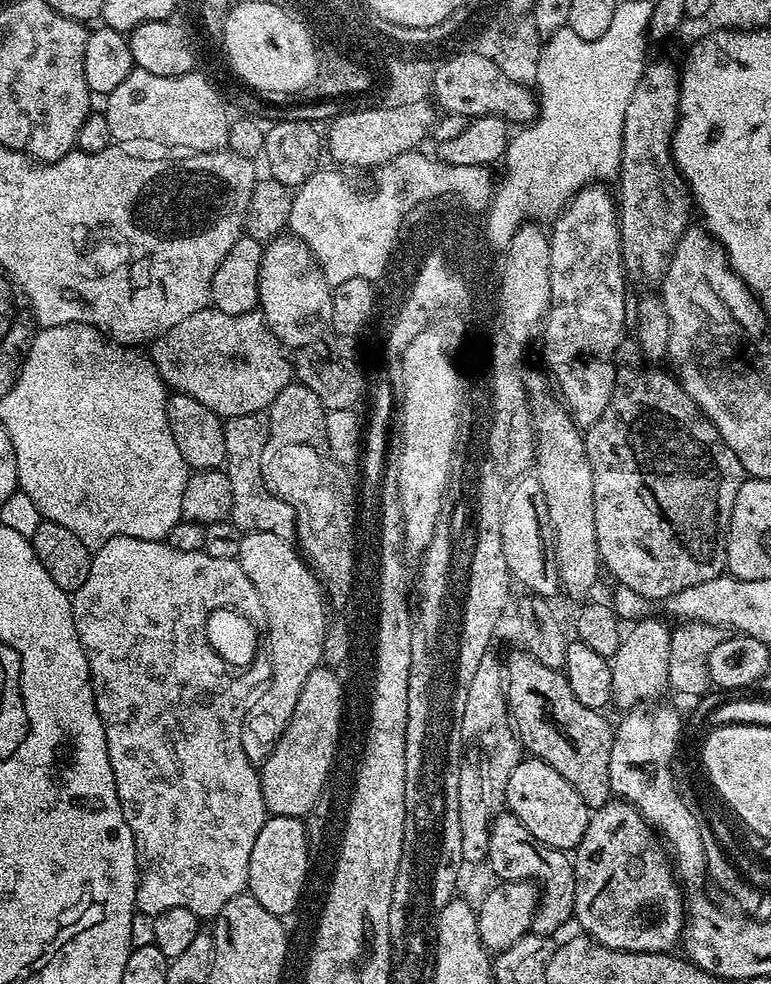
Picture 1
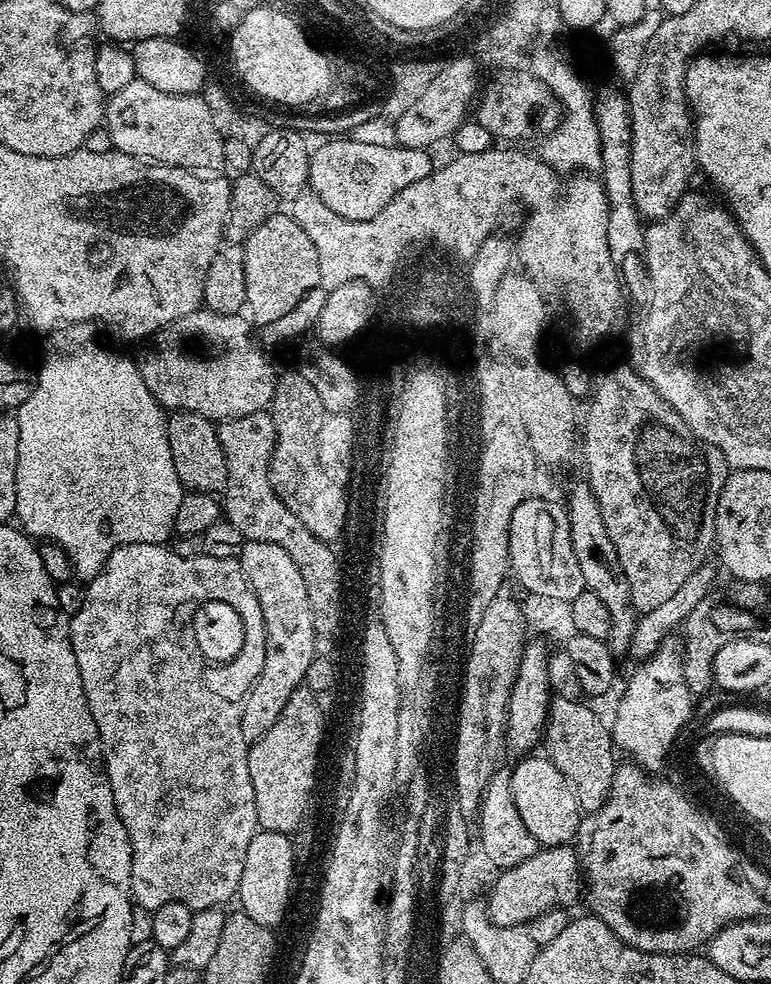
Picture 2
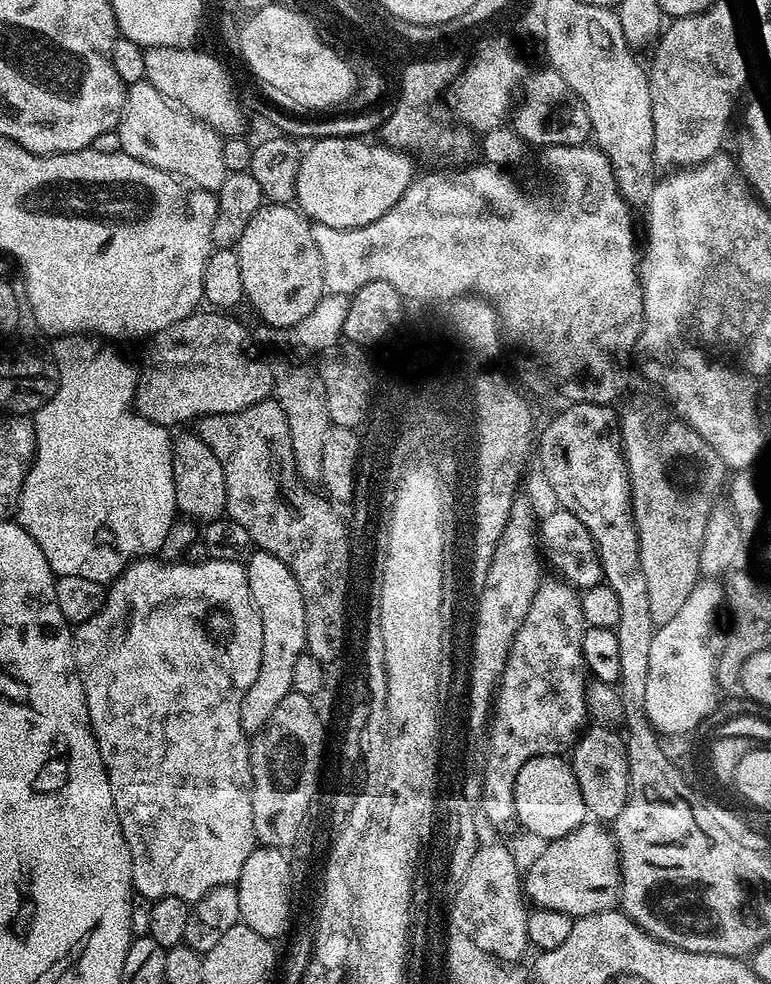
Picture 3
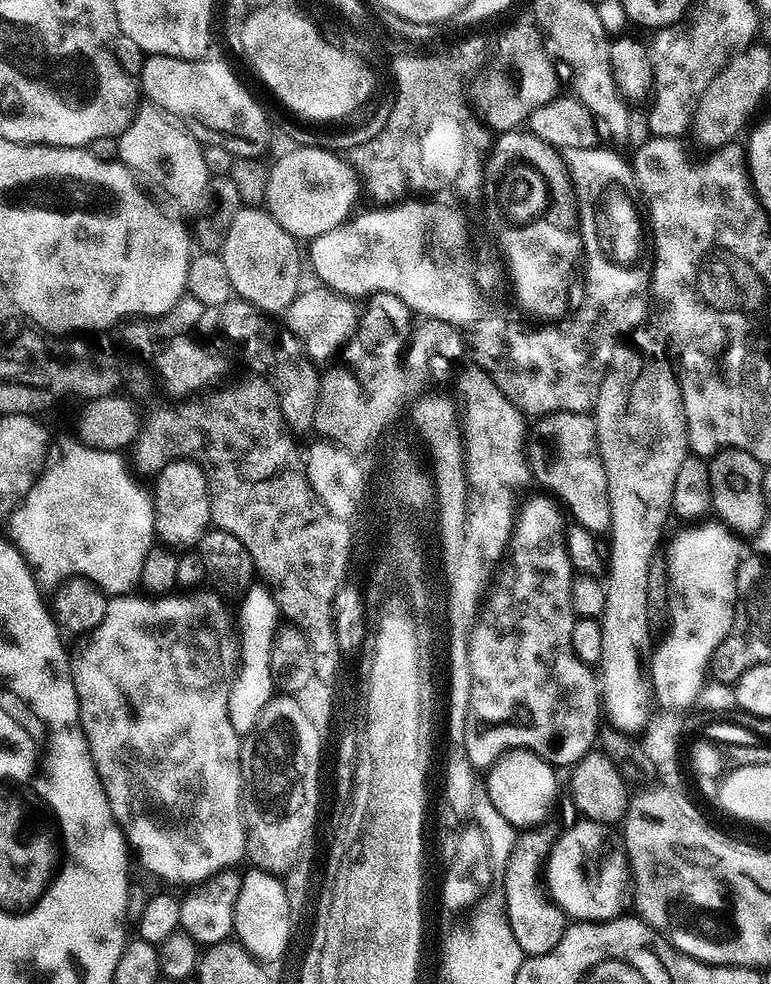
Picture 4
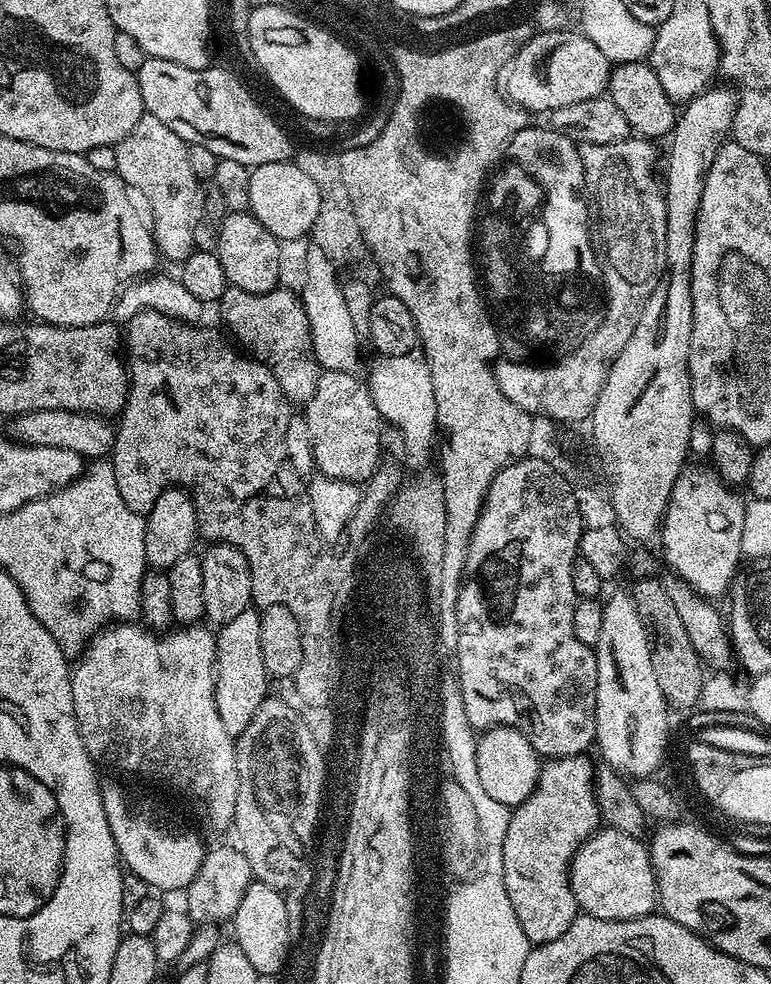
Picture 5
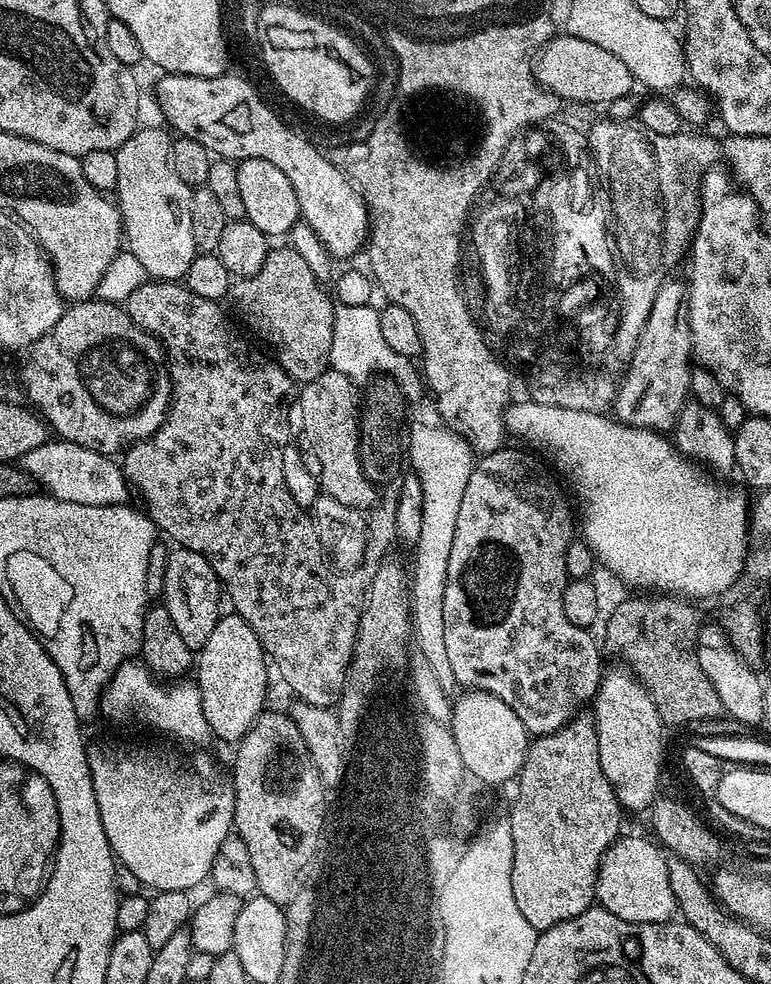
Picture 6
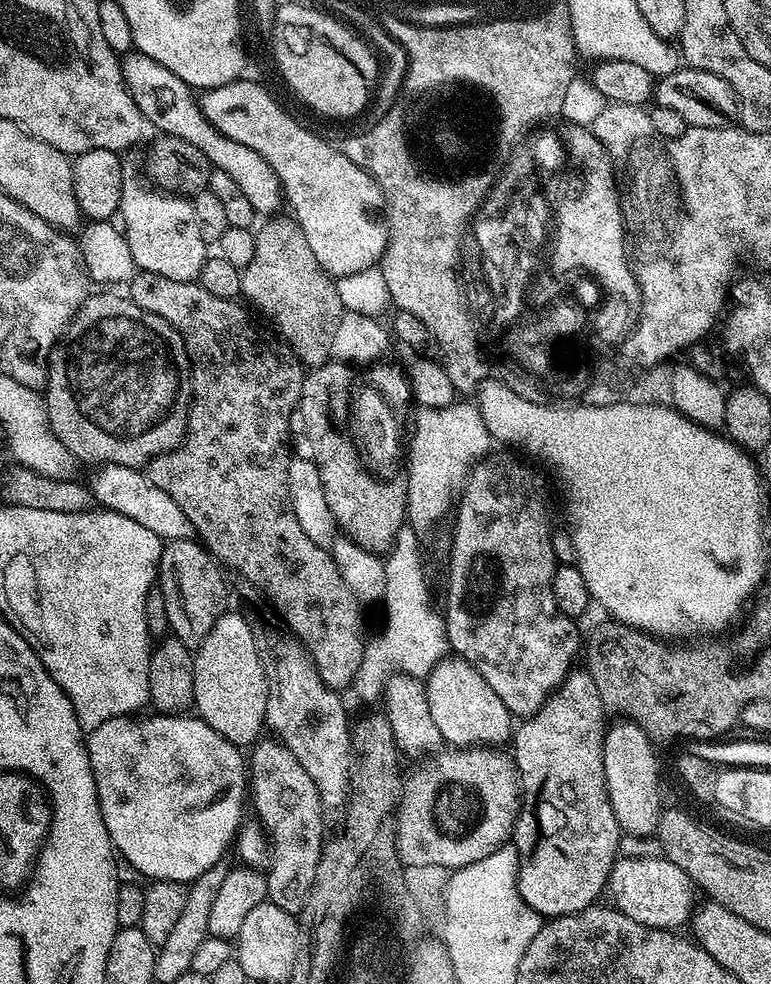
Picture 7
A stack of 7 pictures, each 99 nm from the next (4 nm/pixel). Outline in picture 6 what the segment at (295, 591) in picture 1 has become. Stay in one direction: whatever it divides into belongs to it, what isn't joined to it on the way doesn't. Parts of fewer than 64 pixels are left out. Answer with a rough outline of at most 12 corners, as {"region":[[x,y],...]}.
{"region":[[221,615],[199,649],[209,733],[235,745],[265,711],[266,653]]}

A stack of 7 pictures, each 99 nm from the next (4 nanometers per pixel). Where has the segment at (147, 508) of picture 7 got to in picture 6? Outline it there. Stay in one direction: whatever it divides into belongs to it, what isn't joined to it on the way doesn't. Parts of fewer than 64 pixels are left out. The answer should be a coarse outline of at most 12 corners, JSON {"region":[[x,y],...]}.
{"region":[[56,438],[22,458],[51,499],[127,505],[112,456]]}

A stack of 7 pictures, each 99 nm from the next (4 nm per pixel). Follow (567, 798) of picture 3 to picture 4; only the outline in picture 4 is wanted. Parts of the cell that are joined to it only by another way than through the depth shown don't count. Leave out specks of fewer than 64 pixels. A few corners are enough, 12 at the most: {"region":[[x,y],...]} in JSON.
{"region":[[525,748],[492,765],[503,823],[531,830],[556,800],[557,769]]}

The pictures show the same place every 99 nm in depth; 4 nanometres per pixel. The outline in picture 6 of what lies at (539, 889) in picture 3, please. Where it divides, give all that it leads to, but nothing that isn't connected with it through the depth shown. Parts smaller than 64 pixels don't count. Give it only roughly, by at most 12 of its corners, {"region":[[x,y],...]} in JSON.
{"region":[[624,834],[604,851],[599,907],[626,922],[677,915],[665,853]]}

